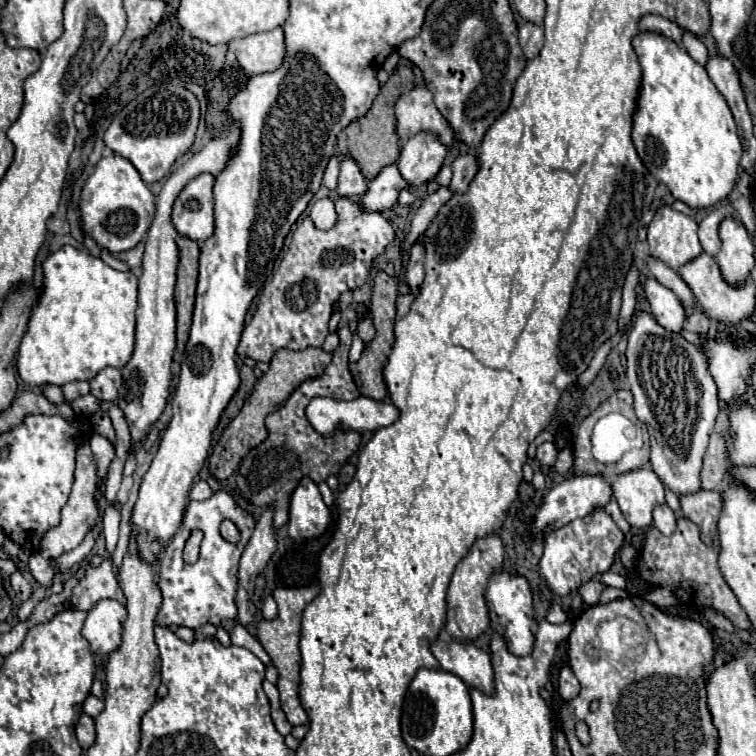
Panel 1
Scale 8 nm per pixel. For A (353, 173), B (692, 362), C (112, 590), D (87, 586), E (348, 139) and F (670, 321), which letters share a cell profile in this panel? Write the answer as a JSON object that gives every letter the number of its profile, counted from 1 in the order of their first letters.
{"A":1,"B":2,"C":3,"D":3,"E":4,"F":5}

